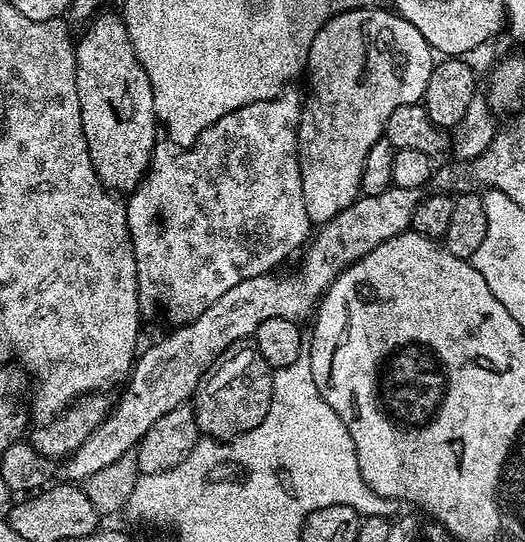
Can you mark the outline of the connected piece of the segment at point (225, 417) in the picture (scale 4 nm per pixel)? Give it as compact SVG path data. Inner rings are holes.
M240 346L229 351L223 363L213 367L196 387L194 411L201 433L213 440L233 440L254 430L254 426L266 418L266 410L270 410L273 371L254 346Z

